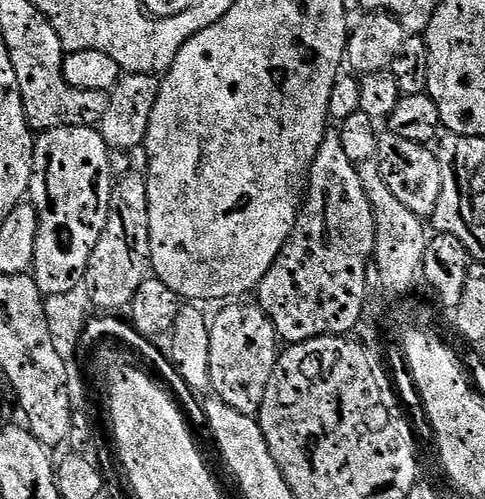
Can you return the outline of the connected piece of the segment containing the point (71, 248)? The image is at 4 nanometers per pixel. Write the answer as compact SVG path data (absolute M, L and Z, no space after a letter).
M95 127L50 129L35 137L28 196L38 214L38 238L31 274L45 297L72 290L88 275L90 254L102 238L112 201L114 175L108 155L108 143Z

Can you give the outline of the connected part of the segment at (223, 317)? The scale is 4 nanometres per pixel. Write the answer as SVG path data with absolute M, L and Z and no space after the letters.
M228 302L216 317L211 317L210 382L212 392L234 410L247 416L260 411L267 383L276 369L278 337L272 319L261 310L259 303Z

